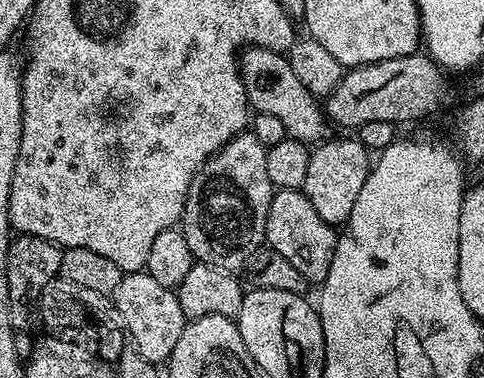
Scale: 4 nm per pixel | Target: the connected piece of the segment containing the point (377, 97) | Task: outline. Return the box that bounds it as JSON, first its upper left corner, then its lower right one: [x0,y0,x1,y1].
[324,53,448,129]

